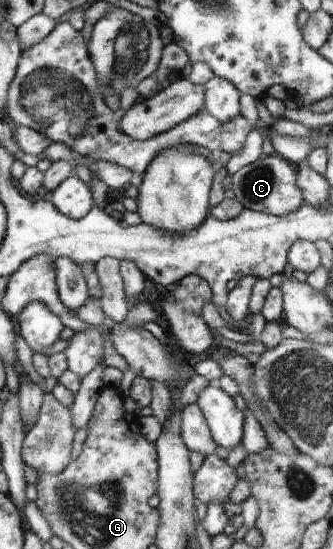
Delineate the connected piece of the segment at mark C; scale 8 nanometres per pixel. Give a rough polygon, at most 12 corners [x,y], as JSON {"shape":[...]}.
{"shape":[[262,155],[233,174],[243,208],[287,216],[304,205],[299,170]]}

